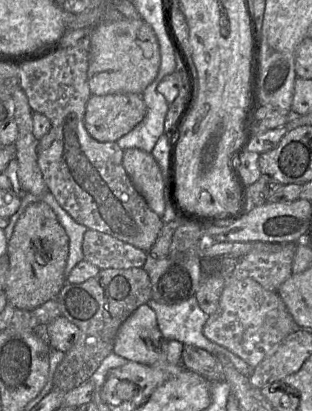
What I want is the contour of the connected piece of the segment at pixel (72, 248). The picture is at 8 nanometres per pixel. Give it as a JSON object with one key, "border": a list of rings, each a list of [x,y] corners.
{"border":[[[47,192],[43,195],[37,195],[42,197],[42,201],[46,202],[52,210],[55,212],[59,223],[65,229],[69,237],[69,256],[65,267],[65,280],[70,275],[73,268],[84,259],[82,245],[84,234],[88,228],[78,222],[76,222],[68,212],[66,212],[55,199],[51,192]]]}

